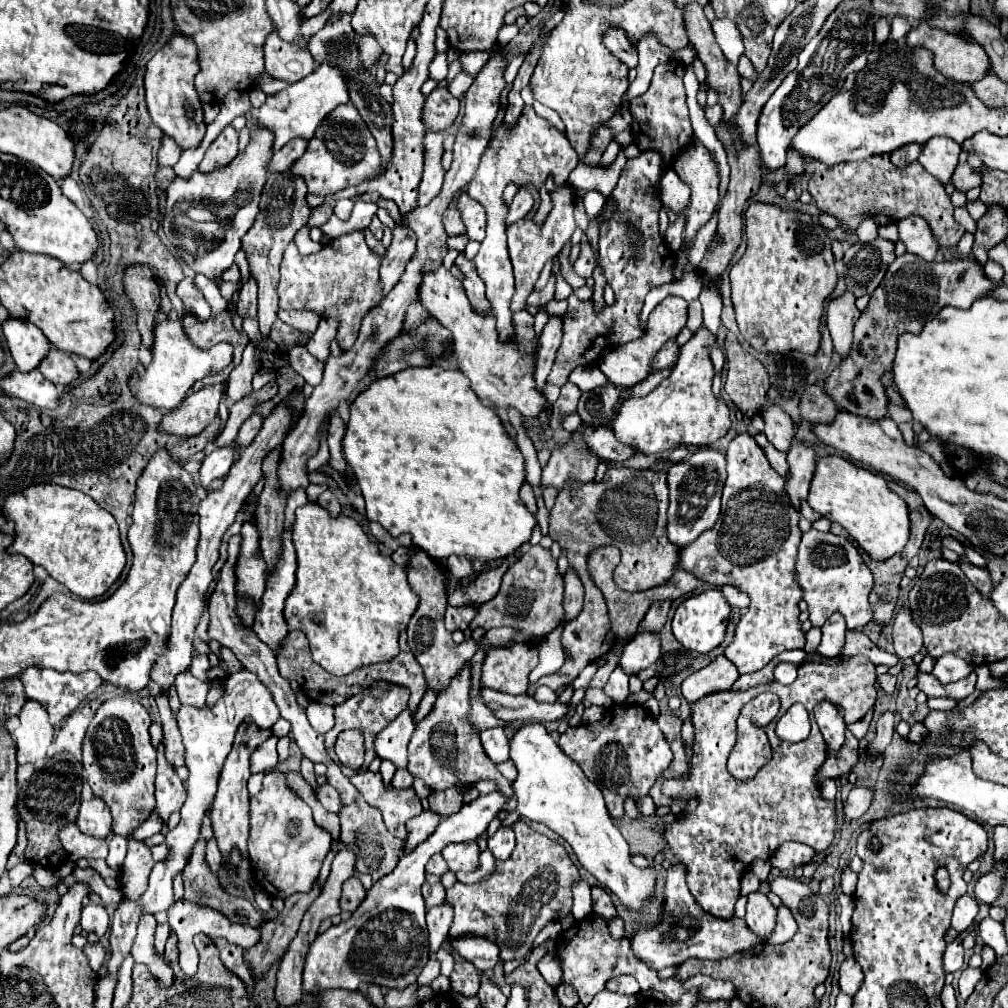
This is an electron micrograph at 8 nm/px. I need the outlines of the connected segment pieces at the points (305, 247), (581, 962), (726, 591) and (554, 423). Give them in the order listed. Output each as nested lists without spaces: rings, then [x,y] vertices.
[[[304,226],[301,228],[293,239],[294,244],[296,245],[298,251],[302,255],[309,255],[312,253],[317,253],[321,250],[321,242],[314,242],[309,237],[309,228]]]
[[[591,914],[587,916],[585,920],[581,920],[579,924],[575,924],[571,930],[563,932],[557,940],[557,952],[555,952],[561,962],[563,962],[563,984],[569,984],[573,986],[577,992],[579,992],[579,998],[583,1002],[583,1006],[587,1006],[593,996],[597,992],[601,992],[607,984],[609,978],[613,976],[619,976],[619,974],[631,974],[635,976],[635,980],[641,984],[641,990],[649,990],[649,988],[655,988],[662,994],[667,996],[671,1002],[677,1002],[681,998],[681,994],[687,994],[689,990],[697,990],[699,996],[703,1000],[717,1000],[717,998],[723,998],[723,1000],[731,1000],[735,996],[735,990],[733,990],[733,984],[731,982],[725,982],[725,980],[715,980],[715,978],[709,978],[709,976],[693,976],[685,982],[677,982],[673,978],[666,980],[659,980],[657,972],[647,968],[641,960],[637,960],[631,952],[631,944],[627,938],[619,938],[615,940],[607,928],[607,924]]]
[[[723,586],[723,588],[721,588],[721,592],[723,592],[723,596],[727,598],[727,602],[729,602],[729,606],[731,606],[731,608],[745,610],[745,608],[749,606],[749,598],[747,598],[741,590],[737,590],[735,586]]]
[[[567,382],[565,386],[561,386],[561,396],[553,404],[553,414],[551,414],[551,422],[549,422],[551,430],[561,430],[563,428],[563,418],[577,410],[579,398],[581,398],[581,390],[575,384]]]

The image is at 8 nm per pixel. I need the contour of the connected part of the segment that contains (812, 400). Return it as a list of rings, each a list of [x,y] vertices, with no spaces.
[[[813,384],[807,386],[803,392],[799,400],[799,412],[801,418],[807,422],[831,422],[833,414],[837,412],[837,406],[833,400],[829,400],[821,386]]]

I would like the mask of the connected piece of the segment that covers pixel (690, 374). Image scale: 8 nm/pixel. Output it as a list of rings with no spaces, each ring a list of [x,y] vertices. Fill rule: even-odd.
[[[701,326],[681,348],[679,360],[667,380],[663,380],[651,394],[643,398],[629,398],[621,402],[613,420],[613,432],[619,442],[631,444],[641,454],[657,454],[675,450],[679,446],[703,448],[719,440],[729,430],[729,408],[711,392],[715,372],[709,348],[715,340],[717,338],[709,334],[705,326]]]

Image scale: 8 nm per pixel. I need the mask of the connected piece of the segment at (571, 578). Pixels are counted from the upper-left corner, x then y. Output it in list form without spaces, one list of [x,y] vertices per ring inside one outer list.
[[[567,568],[563,580],[565,580],[565,598],[563,598],[565,620],[573,620],[583,606],[583,584],[573,568]]]

